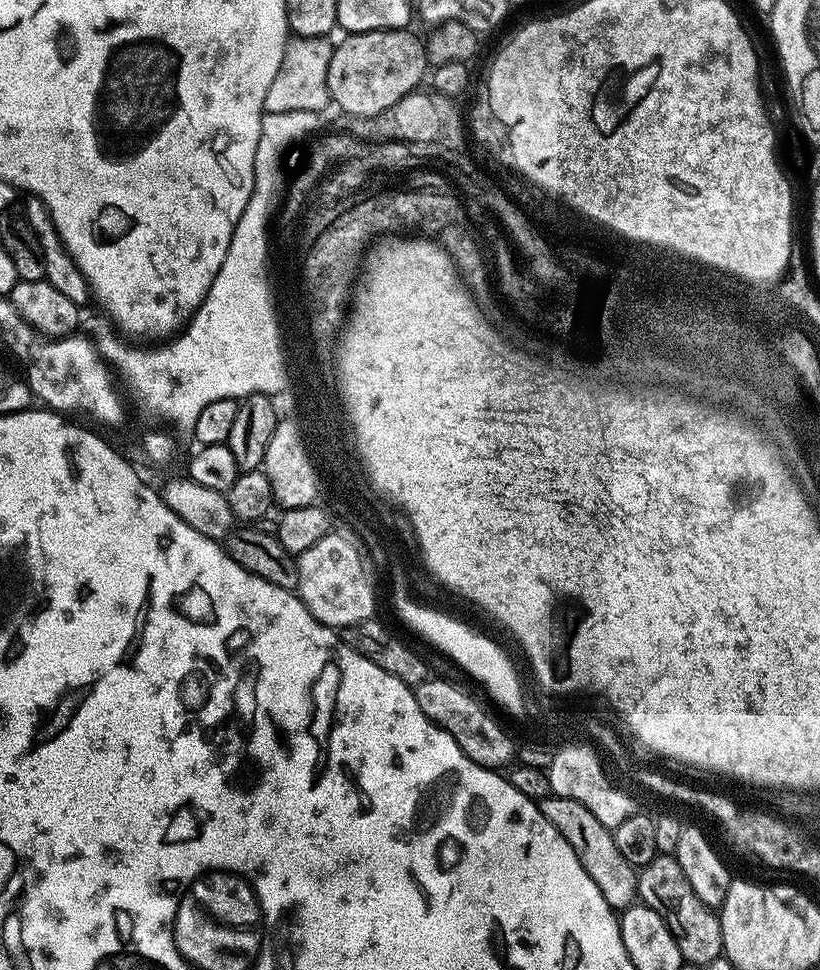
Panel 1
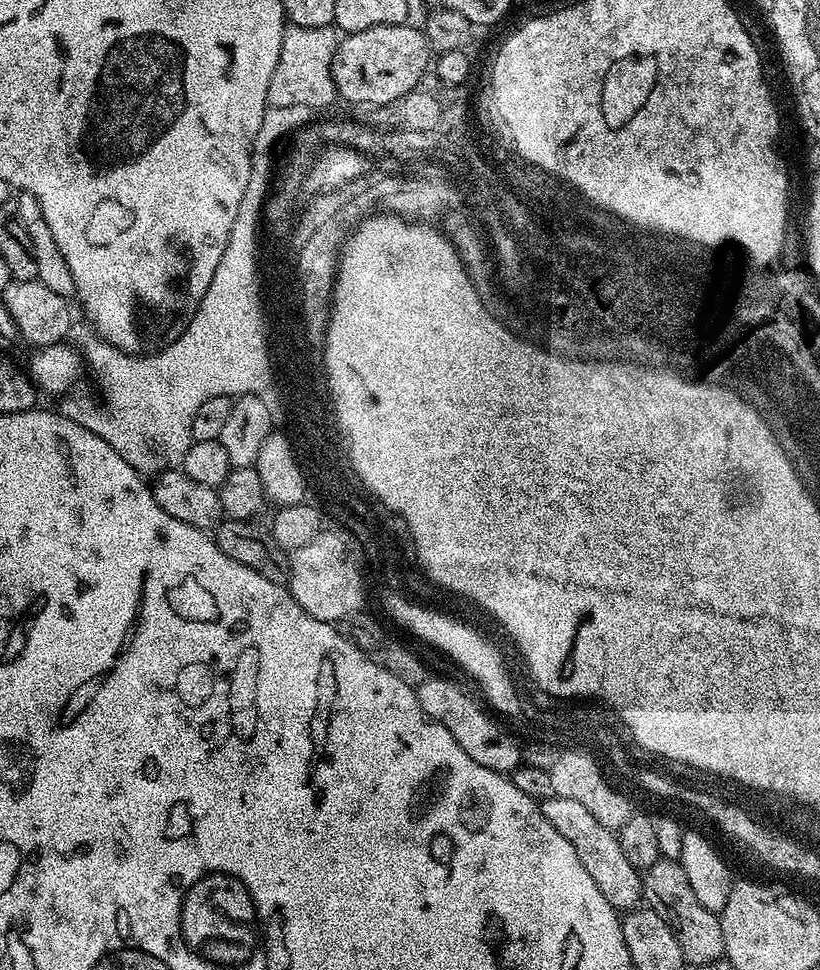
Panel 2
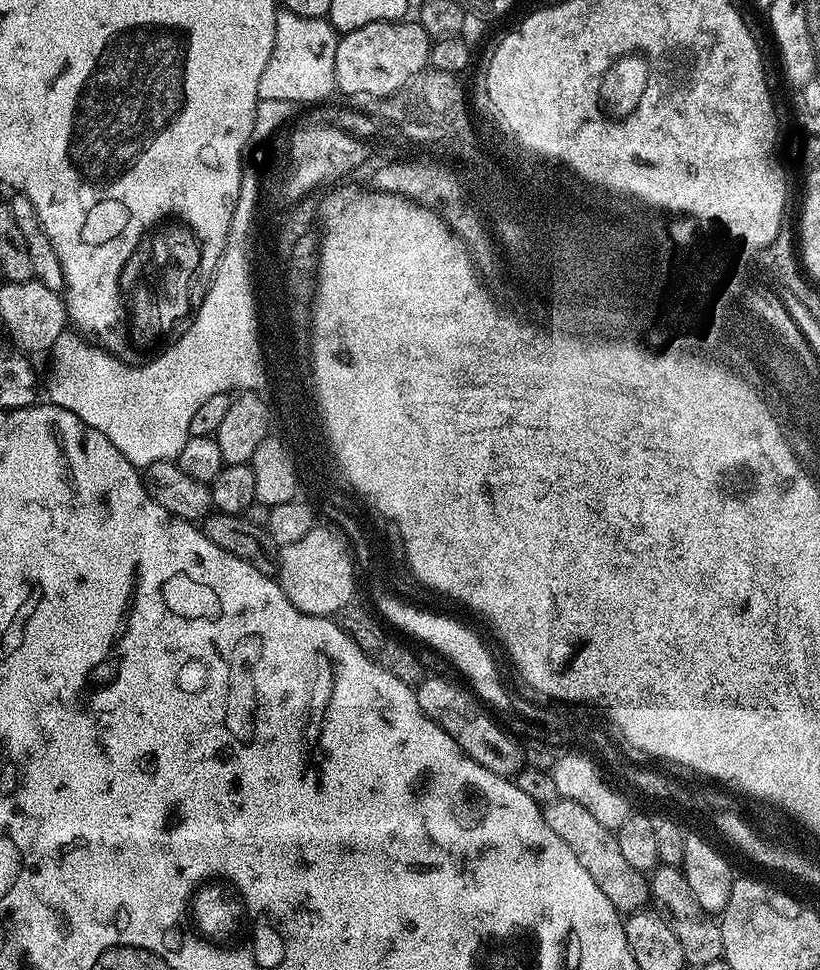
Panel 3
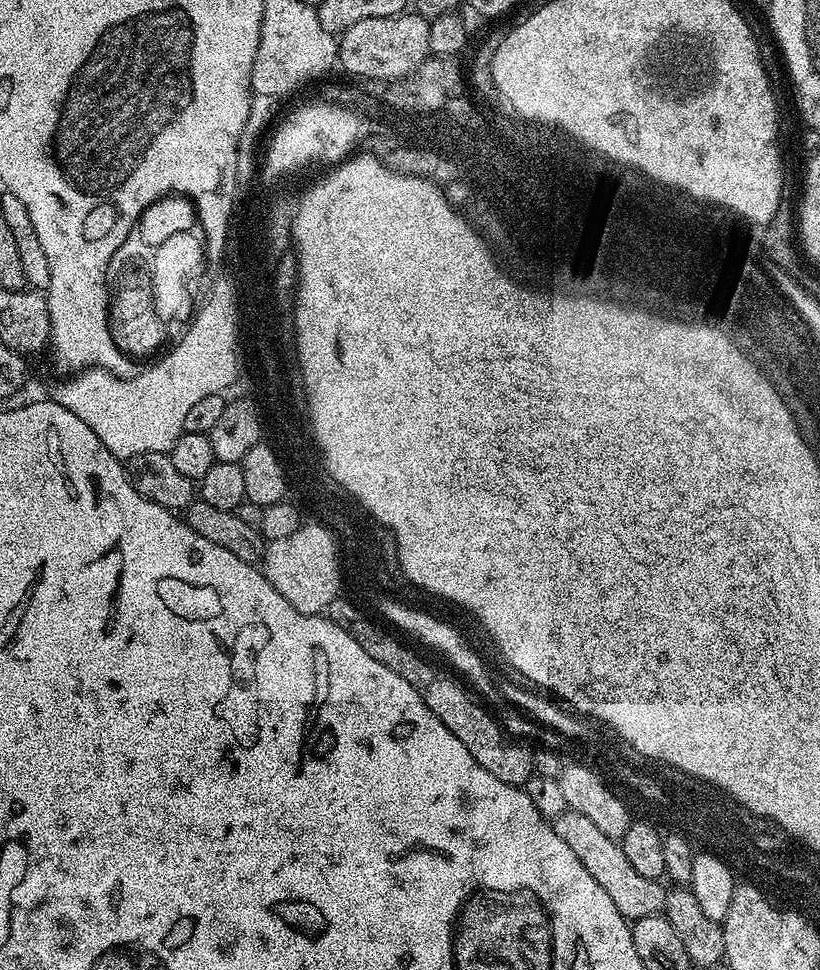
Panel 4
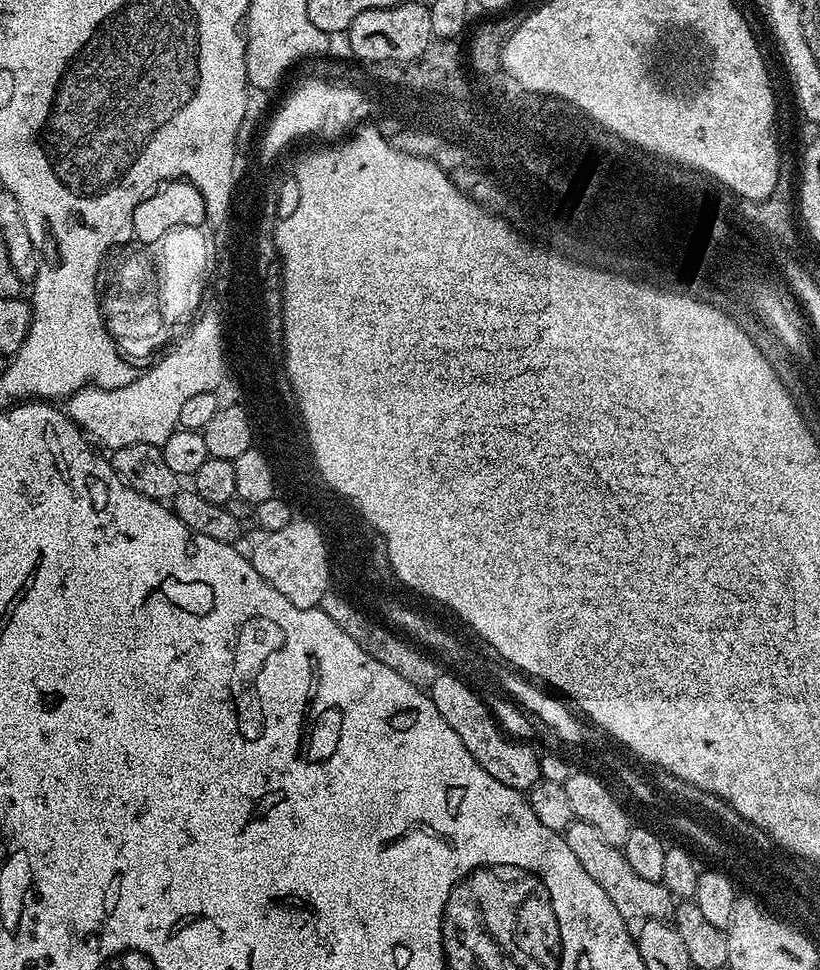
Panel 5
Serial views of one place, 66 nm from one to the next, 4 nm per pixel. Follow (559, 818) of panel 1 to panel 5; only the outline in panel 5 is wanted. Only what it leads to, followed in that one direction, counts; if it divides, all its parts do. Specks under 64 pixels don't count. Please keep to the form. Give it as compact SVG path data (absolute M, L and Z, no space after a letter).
M573 819L572 825L562 835L566 846L570 846L574 858L578 858L579 864L582 865L582 870L586 870L586 874L590 874L590 878L594 878L594 882L602 886L606 898L614 902L614 910L618 910L623 920L643 922L673 919L674 897L670 894L670 890L666 890L661 882L649 882L647 878L640 877L630 866L630 862L626 862L623 851L610 846L610 842L606 842L606 838L602 838L602 834L594 830L594 826Z

